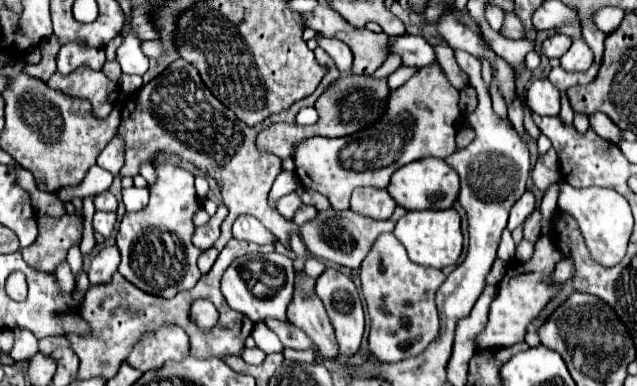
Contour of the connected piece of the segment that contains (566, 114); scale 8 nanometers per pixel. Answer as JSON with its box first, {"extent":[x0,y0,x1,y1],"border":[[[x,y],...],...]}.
{"extent":[559,93,573,125],"border":[[[563,93],[563,97],[561,97],[561,113],[559,113],[559,117],[561,117],[561,121],[565,123],[565,125],[571,125],[573,123],[573,109],[571,109],[571,105],[569,105],[569,99],[567,99],[567,95]]]}

